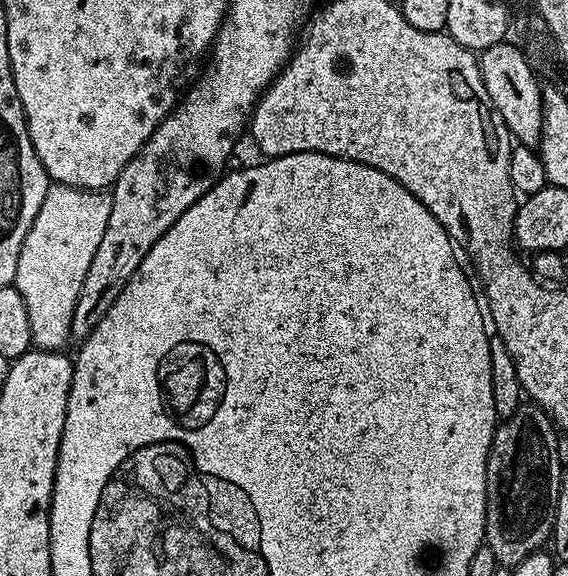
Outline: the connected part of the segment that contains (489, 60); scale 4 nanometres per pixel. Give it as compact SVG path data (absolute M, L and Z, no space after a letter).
M505 39L482 50L477 60L485 91L489 91L489 99L507 124L512 138L521 145L538 146L543 135L543 89L540 78L532 71L522 48L518 44L510 45L510 40Z

